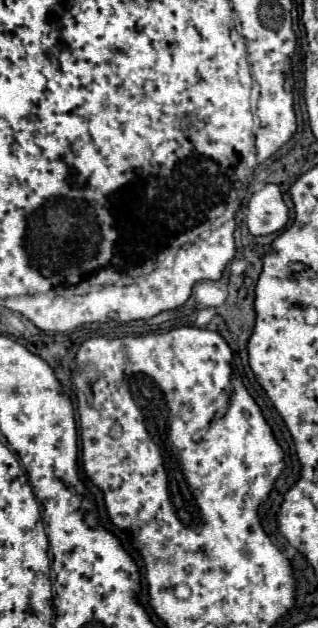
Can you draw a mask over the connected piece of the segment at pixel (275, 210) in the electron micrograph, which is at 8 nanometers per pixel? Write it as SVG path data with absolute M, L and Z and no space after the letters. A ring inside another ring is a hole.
M266 184L248 202L248 230L254 236L278 232L288 222L288 208L282 198L276 198L276 184Z

